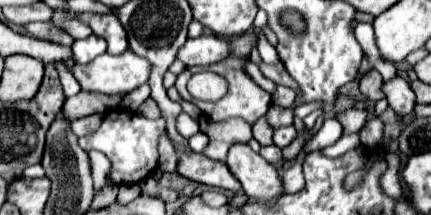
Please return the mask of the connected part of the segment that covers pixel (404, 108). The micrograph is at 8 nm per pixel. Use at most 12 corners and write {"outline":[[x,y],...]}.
{"outline":[[409,81],[383,83],[389,107],[407,117],[415,105]]}

